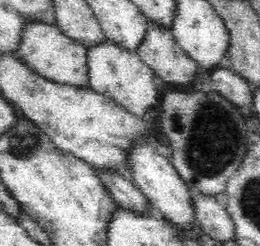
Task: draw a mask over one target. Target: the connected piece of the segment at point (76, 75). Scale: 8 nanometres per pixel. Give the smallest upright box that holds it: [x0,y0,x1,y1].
[16,20,89,87]

